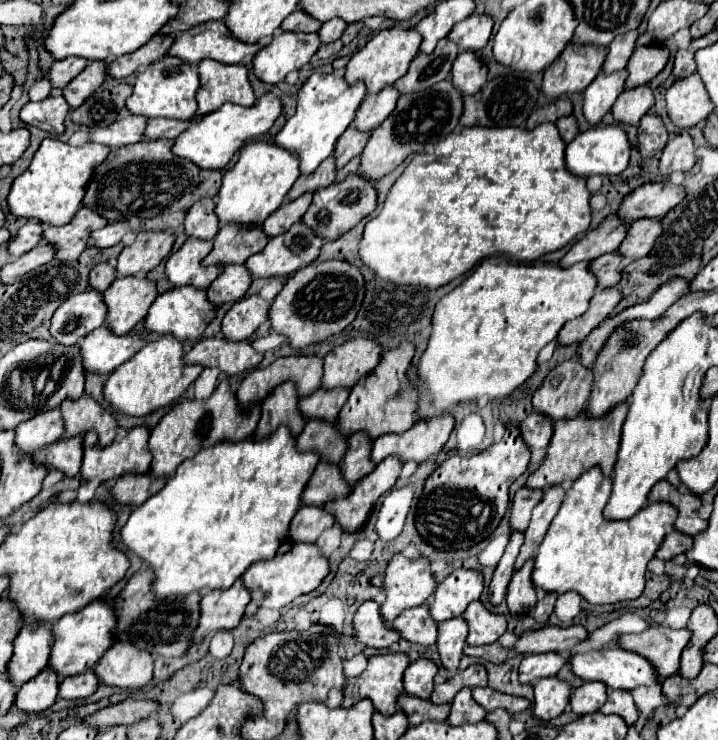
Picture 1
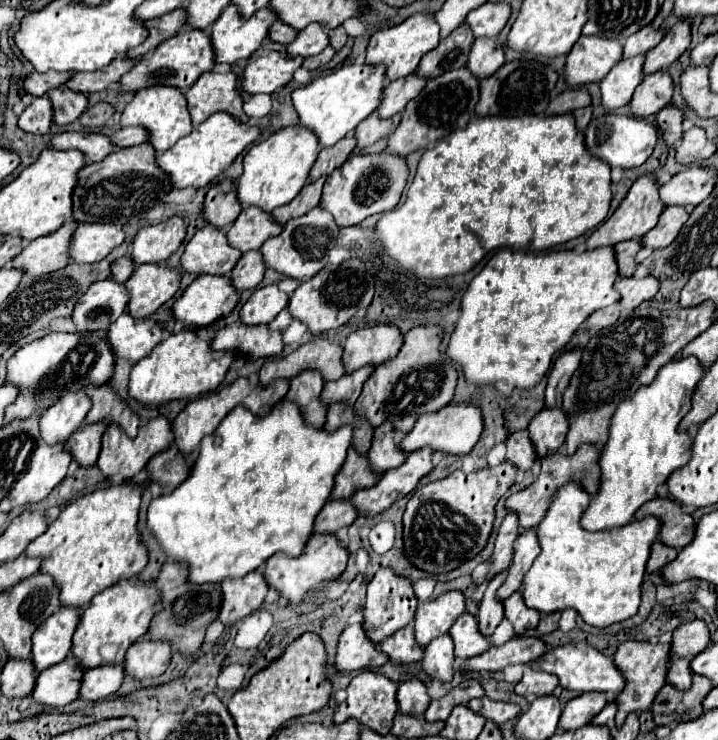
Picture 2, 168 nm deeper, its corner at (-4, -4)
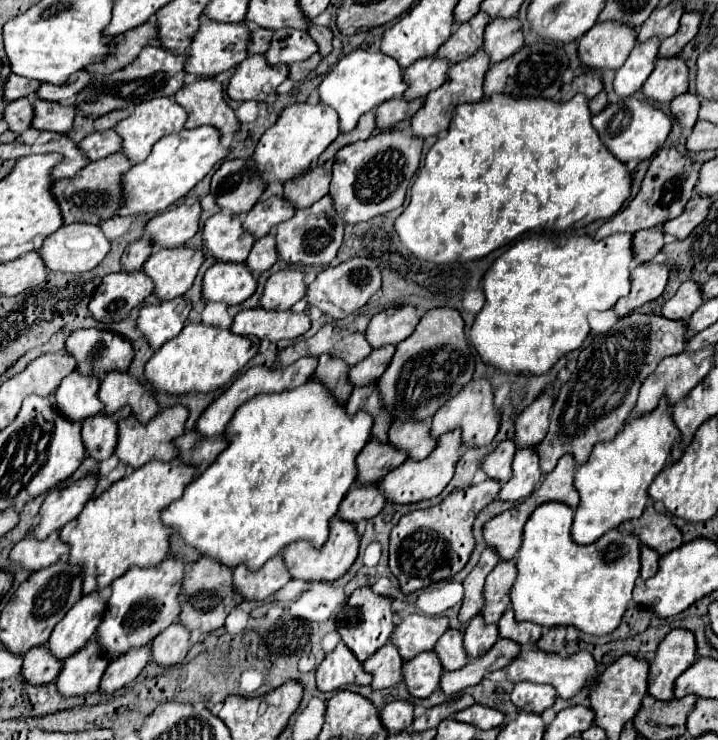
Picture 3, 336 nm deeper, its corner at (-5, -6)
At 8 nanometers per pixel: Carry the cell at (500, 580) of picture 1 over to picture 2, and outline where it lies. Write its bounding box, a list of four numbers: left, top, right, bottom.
[476,571,506,637]

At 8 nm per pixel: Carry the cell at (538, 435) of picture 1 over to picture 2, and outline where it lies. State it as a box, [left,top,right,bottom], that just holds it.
[506,431,536,471]

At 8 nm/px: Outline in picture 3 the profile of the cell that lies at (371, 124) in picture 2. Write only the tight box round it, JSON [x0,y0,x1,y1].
[375,99,423,131]

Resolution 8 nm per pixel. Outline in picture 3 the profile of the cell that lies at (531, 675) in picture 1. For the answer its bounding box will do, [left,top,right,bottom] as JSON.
[511,683,557,713]

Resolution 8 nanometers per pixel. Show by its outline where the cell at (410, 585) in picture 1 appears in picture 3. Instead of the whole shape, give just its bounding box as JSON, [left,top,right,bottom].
[337,587,395,661]

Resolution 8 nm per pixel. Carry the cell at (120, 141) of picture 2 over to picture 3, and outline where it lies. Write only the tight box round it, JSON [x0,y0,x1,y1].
[79,129,121,161]

